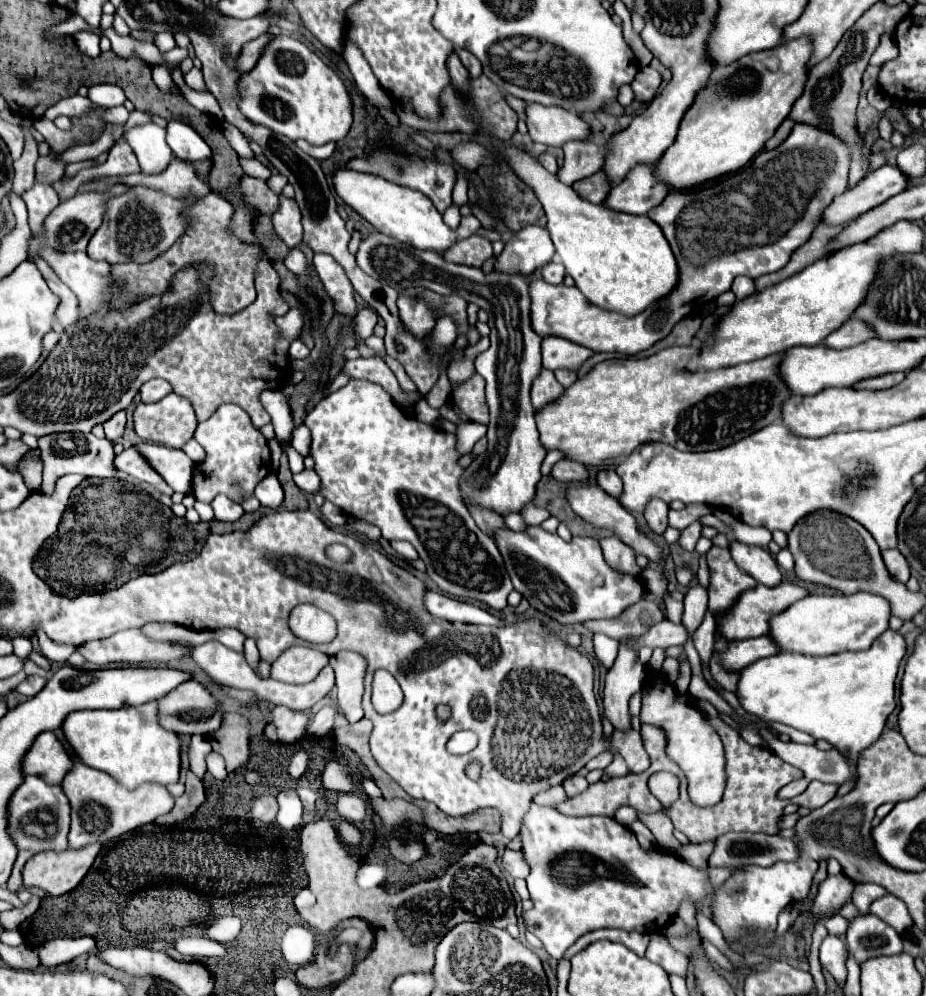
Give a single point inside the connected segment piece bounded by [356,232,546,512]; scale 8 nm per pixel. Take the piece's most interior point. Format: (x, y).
(503, 478)

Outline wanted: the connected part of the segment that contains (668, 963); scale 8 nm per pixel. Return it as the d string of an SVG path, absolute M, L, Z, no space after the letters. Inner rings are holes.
M652 934L650 938L650 944L648 944L648 950L644 954L650 962L662 966L666 972L670 974L678 974L678 976L686 976L686 968L688 968L688 960L676 952L668 940L660 934Z

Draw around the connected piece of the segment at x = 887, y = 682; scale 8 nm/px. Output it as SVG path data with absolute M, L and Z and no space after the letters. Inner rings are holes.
M886 630L874 644L864 652L840 652L832 656L808 656L784 652L772 658L758 660L740 672L738 700L742 708L766 722L780 722L792 726L800 732L814 736L816 740L830 742L840 754L858 760L858 754L872 746L886 726L886 718L892 714L894 700L894 680L898 666L906 654L906 642L900 632Z

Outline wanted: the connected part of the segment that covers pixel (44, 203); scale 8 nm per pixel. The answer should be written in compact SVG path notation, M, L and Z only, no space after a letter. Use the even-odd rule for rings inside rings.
M36 182L34 188L26 190L22 198L28 206L28 222L30 222L32 232L40 232L40 224L44 222L48 212L52 212L60 204L56 190L48 184Z

